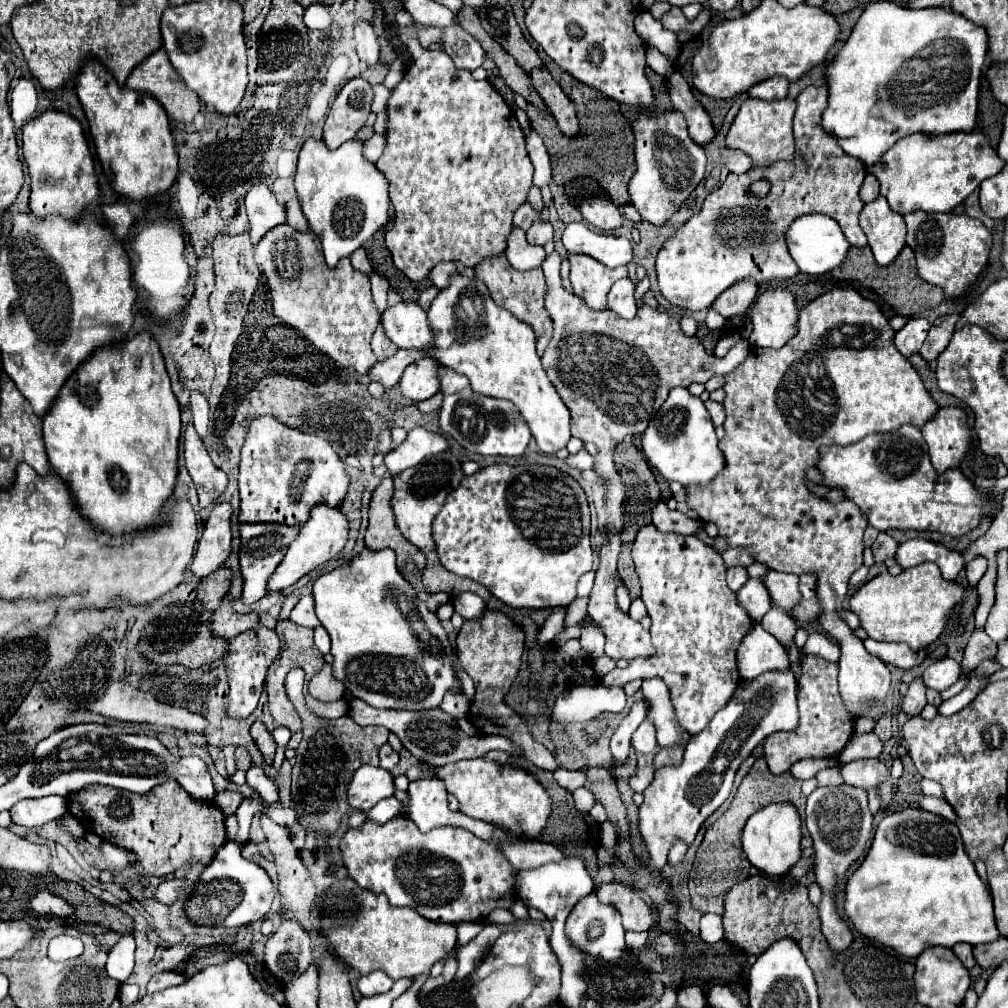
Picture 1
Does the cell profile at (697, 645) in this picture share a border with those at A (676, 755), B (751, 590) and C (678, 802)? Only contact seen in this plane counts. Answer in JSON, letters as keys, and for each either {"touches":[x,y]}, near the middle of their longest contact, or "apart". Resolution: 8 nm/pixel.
{"A":"apart","B":{"touches":[743,608]},"C":{"touches":[717,713]}}

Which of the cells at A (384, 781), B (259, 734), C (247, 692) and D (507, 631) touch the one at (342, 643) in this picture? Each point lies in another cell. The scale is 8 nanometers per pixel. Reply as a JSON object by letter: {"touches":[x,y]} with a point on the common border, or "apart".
{"A":"apart","B":"apart","C":"apart","D":{"touches":[455,655]}}

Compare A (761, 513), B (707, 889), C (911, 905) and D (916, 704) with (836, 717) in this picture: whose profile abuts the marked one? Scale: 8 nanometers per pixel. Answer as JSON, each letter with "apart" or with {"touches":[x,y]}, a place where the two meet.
{"A":{"touches":[841,694]},"B":{"touches":[770,770]},"C":"apart","D":"apart"}

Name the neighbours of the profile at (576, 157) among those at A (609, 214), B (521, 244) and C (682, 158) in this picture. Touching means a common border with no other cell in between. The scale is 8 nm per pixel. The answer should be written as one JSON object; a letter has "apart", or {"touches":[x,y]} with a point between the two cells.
{"A":{"touches":[612,202]},"B":"apart","C":{"touches":[634,162]}}

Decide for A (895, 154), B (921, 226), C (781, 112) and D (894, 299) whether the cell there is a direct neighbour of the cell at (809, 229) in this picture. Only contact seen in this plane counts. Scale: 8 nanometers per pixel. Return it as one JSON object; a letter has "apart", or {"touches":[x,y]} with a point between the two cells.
{"A":"apart","B":"apart","C":"apart","D":{"touches":[841,262]}}

